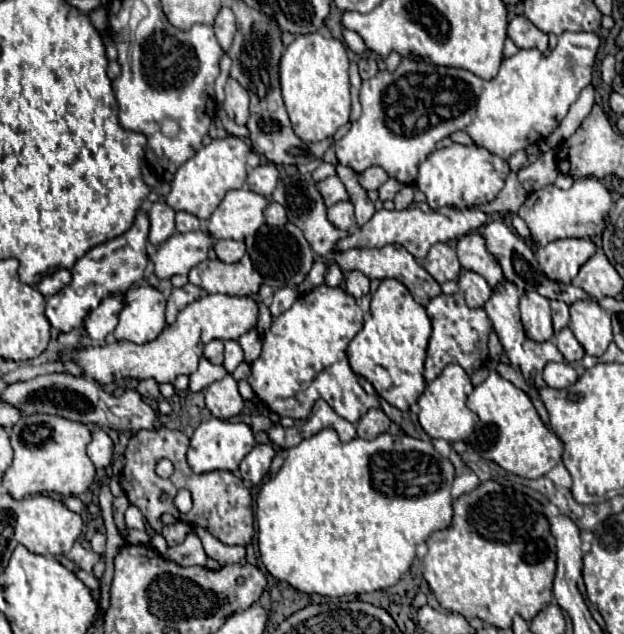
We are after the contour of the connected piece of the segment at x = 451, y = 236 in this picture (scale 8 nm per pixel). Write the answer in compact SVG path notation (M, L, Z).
M423 202L423 204L411 204L405 210L391 210L391 212L389 210L379 210L363 228L353 232L349 238L341 240L337 244L337 248L347 250L351 246L379 248L379 246L385 246L385 244L401 244L417 260L423 260L433 244L457 240L457 238L465 236L465 234L469 234L473 230L479 230L485 222L487 222L487 214L481 212L481 210L457 210L457 208L453 207L432 210L426 202Z

